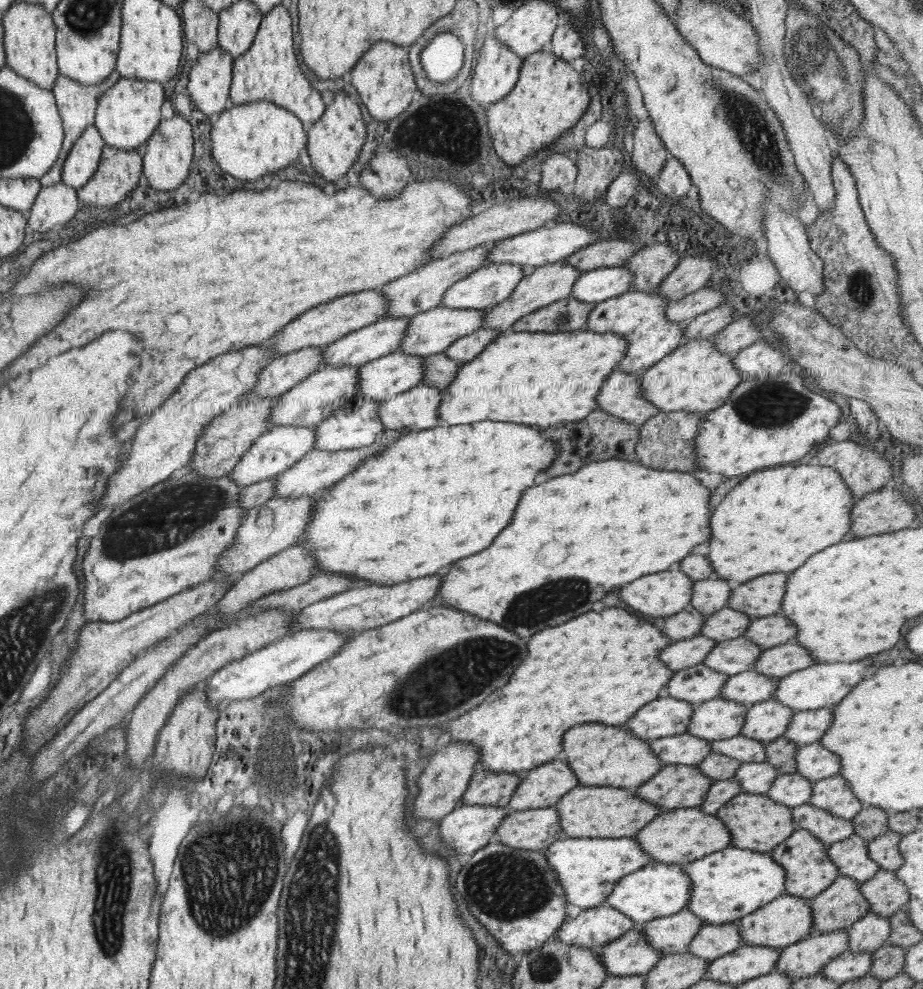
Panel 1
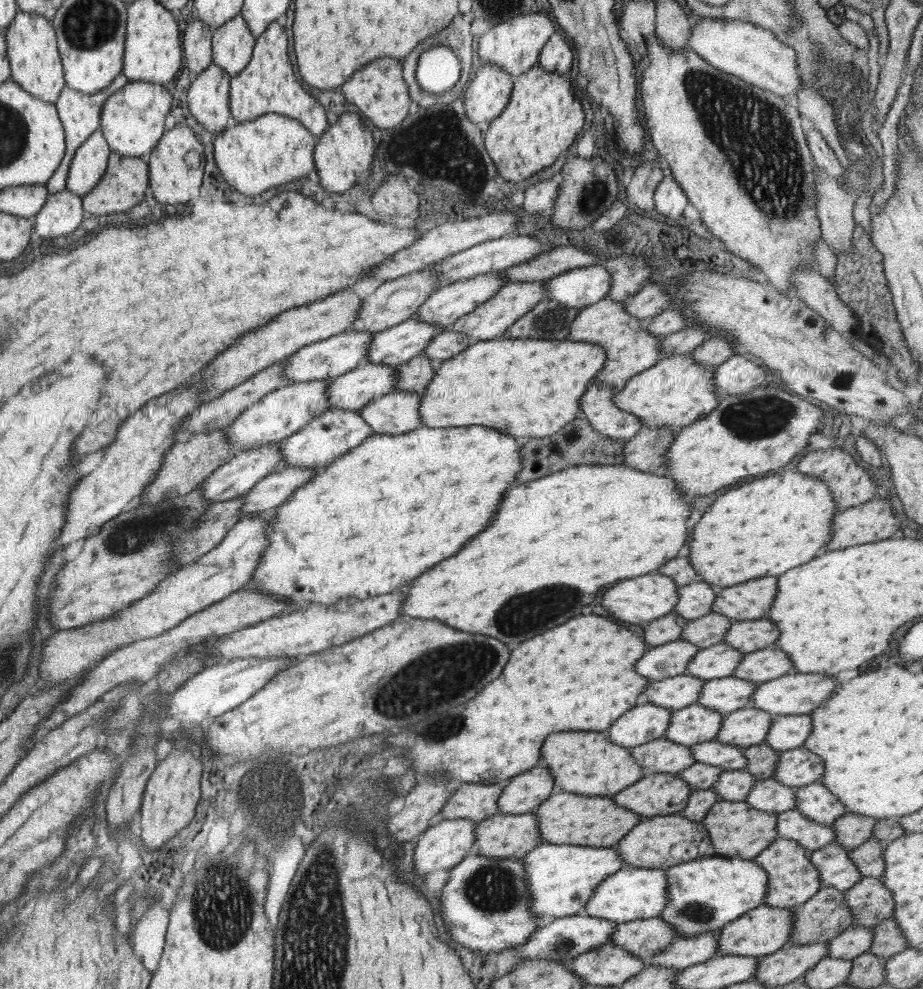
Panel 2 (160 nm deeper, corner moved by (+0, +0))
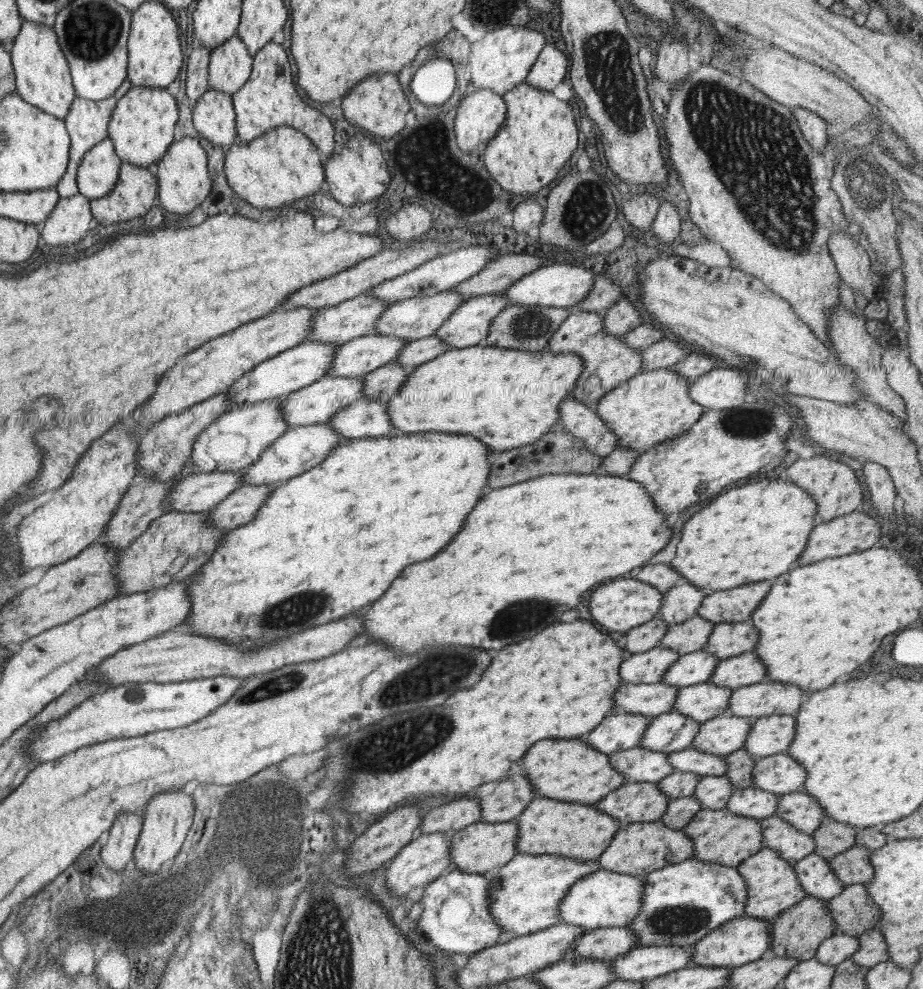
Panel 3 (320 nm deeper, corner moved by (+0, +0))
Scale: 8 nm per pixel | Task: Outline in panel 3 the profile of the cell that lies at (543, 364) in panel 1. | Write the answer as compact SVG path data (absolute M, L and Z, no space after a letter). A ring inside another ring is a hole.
M477 344L467 348L453 349L442 352L428 360L423 364L416 365L413 370L406 376L404 383L398 388L398 391L386 401L386 411L392 428L395 433L409 435L417 432L447 432L447 434L469 434L475 436L479 442L483 442L487 446L489 454L496 454L512 450L513 448L523 447L539 440L543 434L550 432L557 427L558 420L558 404L567 398L566 394L573 388L573 383L583 370L582 360L570 352L560 352L555 354L547 349L538 350L537 352L507 350L506 348L497 348Z

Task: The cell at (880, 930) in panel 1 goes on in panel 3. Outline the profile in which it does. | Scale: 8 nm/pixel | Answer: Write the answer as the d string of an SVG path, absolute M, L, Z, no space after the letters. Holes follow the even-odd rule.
M835 933L819 944L814 959L823 965L835 967L859 950L858 938Z

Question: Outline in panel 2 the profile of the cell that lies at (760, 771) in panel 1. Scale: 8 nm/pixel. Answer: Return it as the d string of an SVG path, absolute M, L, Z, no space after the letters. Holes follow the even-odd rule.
M725 770L719 773L711 789L717 794L719 800L741 802L755 782L757 780L754 780L746 770Z

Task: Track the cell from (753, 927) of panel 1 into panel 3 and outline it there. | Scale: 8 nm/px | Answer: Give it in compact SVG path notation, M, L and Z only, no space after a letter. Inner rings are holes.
M741 916L711 930L702 940L693 944L690 964L703 967L735 968L768 955L771 948L771 920Z

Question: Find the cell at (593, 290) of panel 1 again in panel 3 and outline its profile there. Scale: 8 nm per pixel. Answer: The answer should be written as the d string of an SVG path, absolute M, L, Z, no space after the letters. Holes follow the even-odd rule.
M553 264L553 266L541 266L528 275L518 278L504 290L504 297L509 305L553 307L577 304L592 287L593 275L585 268L577 266L565 266L565 264Z

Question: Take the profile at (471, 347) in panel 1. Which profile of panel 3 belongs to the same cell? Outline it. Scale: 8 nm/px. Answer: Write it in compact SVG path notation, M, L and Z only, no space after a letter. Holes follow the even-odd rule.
M433 334L428 337L407 341L393 361L403 368L414 368L418 364L423 364L423 362L435 358L435 356L449 350L449 348L451 346L441 342L441 339Z

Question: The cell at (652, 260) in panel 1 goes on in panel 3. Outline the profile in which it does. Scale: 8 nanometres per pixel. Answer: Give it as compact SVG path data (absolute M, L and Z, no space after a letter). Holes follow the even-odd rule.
M599 275L593 279L589 292L577 303L574 308L569 308L569 312L597 312L602 314L612 304L621 300L621 291L618 285L610 281L609 278Z

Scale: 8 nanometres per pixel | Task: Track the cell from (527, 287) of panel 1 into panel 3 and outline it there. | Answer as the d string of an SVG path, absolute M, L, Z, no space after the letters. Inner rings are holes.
M504 293L482 294L457 305L443 320L434 335L453 349L482 344L487 336L489 321L509 306Z

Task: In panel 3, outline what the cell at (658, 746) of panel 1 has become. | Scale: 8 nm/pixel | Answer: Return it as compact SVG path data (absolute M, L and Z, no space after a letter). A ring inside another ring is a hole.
M638 745L608 754L608 760L612 768L620 772L625 782L629 783L656 783L675 771L668 762L667 752L653 752Z

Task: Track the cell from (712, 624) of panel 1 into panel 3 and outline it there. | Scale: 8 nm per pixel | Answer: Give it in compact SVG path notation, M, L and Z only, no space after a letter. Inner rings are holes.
M695 614L690 619L668 625L666 633L660 638L658 646L676 651L679 655L702 649L712 631L713 623Z

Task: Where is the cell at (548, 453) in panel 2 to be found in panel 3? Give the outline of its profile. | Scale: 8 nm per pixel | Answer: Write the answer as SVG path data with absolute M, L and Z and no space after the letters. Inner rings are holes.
M558 427L543 434L532 444L490 454L488 459L489 473L486 480L489 488L511 486L547 474L594 473L603 462L602 457L591 454L583 447L583 441L571 437L564 429L559 431Z

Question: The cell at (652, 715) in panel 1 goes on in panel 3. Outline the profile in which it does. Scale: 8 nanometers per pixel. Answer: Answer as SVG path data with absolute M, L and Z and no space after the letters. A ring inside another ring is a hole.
M630 712L609 714L582 738L588 746L603 754L627 750L637 746L648 718Z

